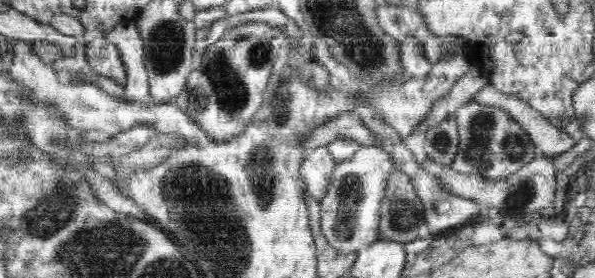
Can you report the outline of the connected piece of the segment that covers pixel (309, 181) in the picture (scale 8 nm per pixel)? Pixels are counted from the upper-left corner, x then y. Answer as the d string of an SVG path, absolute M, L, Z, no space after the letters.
M327 146L316 147L305 155L300 167L300 177L304 181L305 192L317 201L325 195L329 178L338 164L331 154Z

